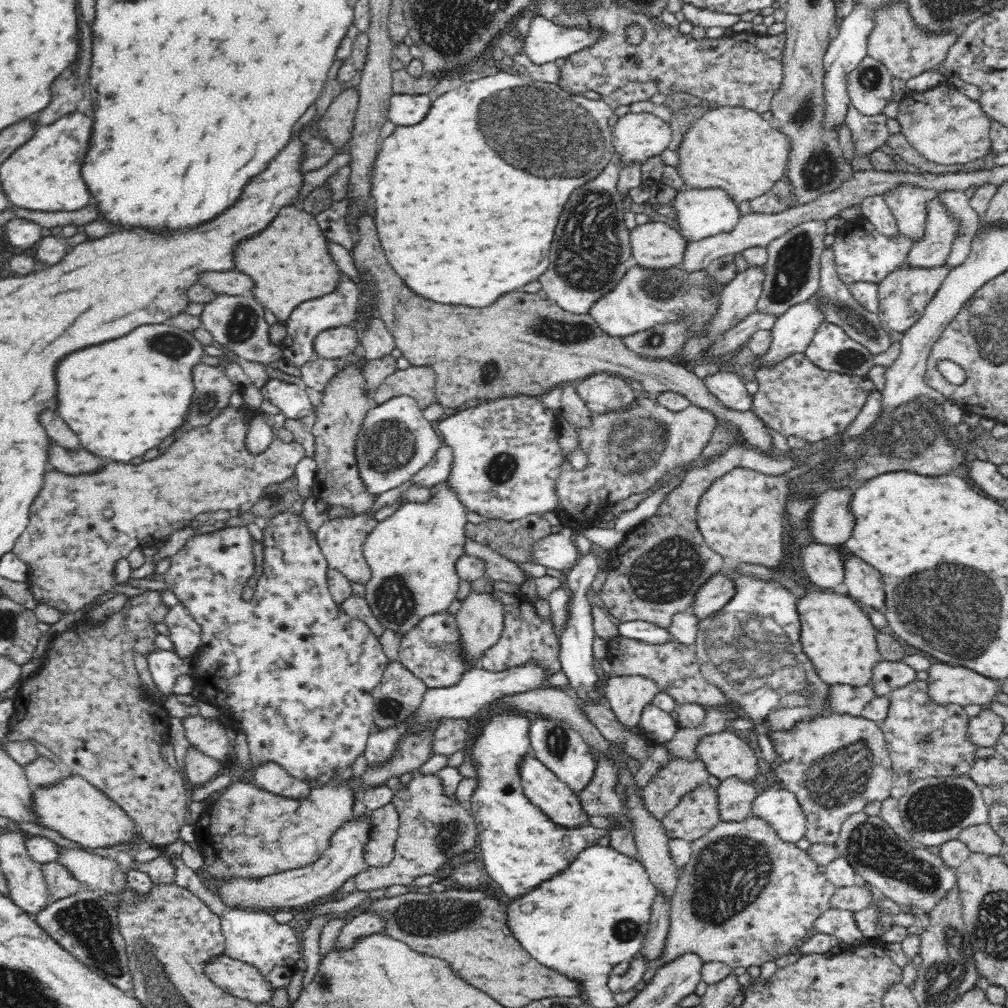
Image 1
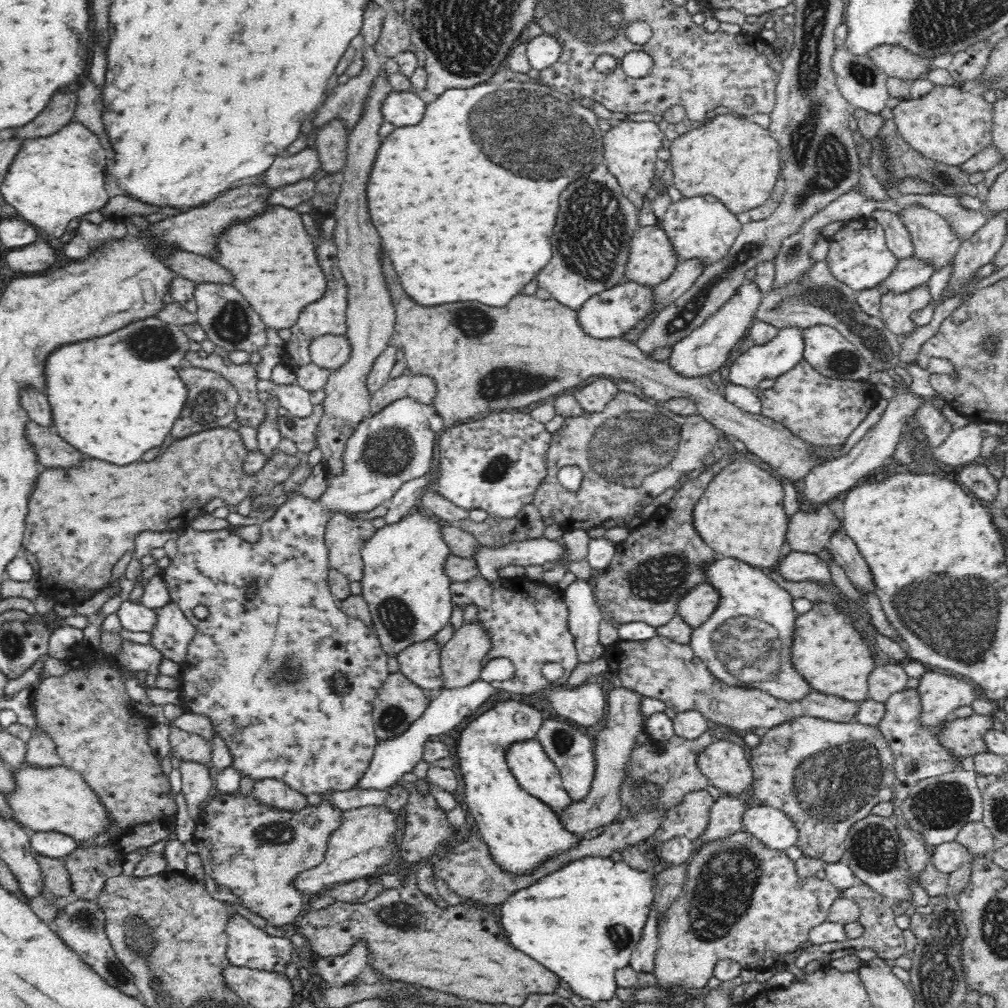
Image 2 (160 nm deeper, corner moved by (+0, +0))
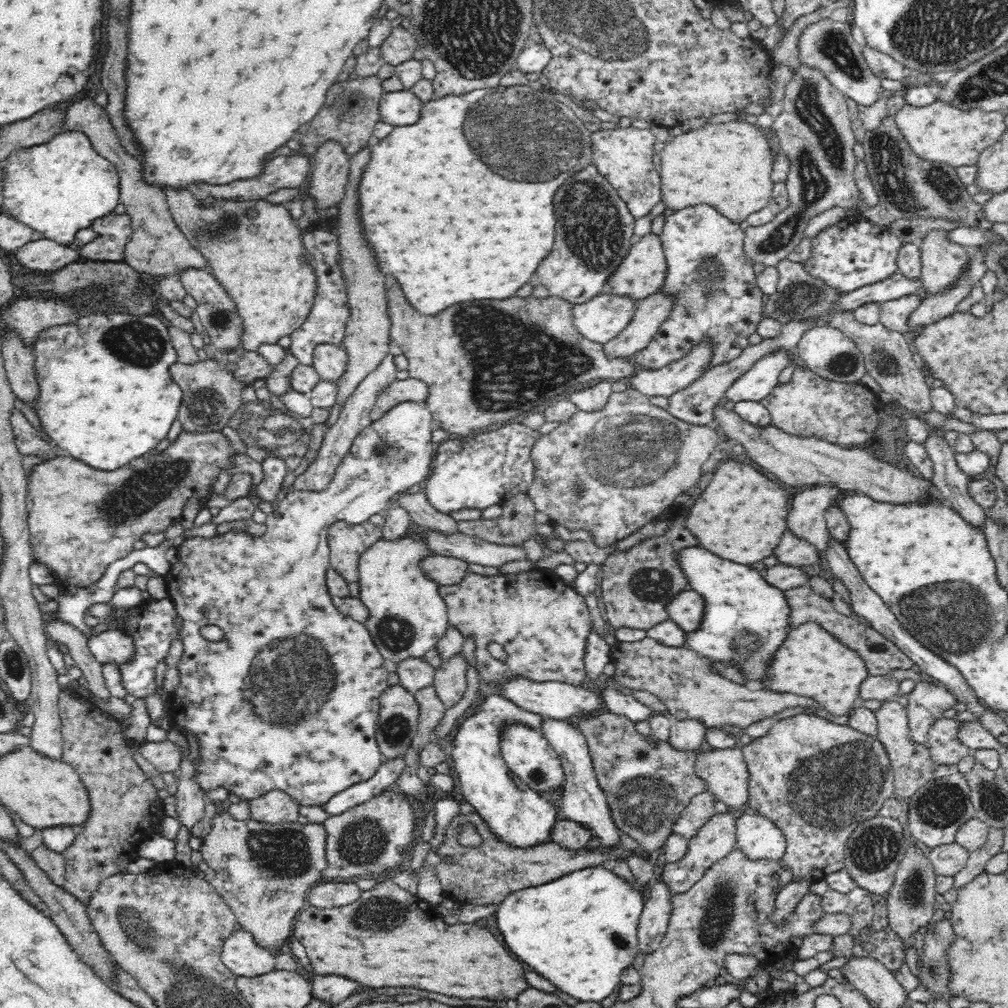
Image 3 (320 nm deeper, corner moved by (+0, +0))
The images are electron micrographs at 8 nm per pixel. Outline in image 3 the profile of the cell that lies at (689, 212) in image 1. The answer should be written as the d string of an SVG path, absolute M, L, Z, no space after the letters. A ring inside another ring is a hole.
M694 204L673 211L665 221L664 232L660 237L668 264L668 275L664 286L660 289L676 295L676 306L648 346L633 356L637 366L642 369L658 370L684 356L692 345L702 340L713 340L717 344L710 367L734 360L744 348L750 346L749 337L756 332L757 324L764 318L765 294L756 285L757 276L753 266L748 265L746 257L743 256L742 228L712 205Z

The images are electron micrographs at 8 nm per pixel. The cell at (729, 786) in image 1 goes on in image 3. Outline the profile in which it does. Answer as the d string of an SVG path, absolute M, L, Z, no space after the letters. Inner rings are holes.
M730 809L728 812L724 812L724 814L714 814L702 826L698 834L689 839L688 852L682 857L682 860L675 863L667 863L662 868L660 879L666 885L666 888L668 888L668 892L671 892L672 895L688 892L702 878L704 871L711 864L726 856L731 849L736 847L737 818L738 816L735 814L735 811L731 811Z

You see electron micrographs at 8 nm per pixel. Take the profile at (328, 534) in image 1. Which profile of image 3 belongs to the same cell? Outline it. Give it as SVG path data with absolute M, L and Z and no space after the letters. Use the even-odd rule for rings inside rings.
M345 520L335 522L329 528L326 543L331 566L349 583L358 581L360 555L374 541L382 538L381 527L370 520L360 524Z

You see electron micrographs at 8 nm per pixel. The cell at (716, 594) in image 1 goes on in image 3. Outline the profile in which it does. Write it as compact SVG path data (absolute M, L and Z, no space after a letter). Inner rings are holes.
M689 588L679 592L667 606L668 616L680 628L690 632L696 630L704 616L706 601L698 591Z

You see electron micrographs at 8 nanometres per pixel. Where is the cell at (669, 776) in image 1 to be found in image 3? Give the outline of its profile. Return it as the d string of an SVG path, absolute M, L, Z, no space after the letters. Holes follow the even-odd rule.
M478 814L456 816L452 820L450 828L448 827L444 844L436 850L436 853L442 856L442 862L439 862L436 868L436 875L442 883L445 896L468 900L468 896L472 894L476 906L498 905L507 896L510 896L511 892L516 892L518 889L546 884L574 869L605 865L606 862L612 864L619 859L637 854L634 850L624 848L622 843L614 843L606 845L606 847L599 846L590 851L586 847L577 849L562 847L554 841L529 848L528 851L520 851L518 848L500 843ZM466 824L470 824L478 833L480 841L477 845L461 843L460 836Z

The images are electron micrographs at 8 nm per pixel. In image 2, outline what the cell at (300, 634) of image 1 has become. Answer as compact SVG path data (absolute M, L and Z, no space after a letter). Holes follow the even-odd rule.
M404 397L387 404L382 410L360 422L355 428L354 434L348 439L344 452L345 474L332 479L330 486L326 488L326 492L318 500L304 498L299 492L287 494L288 499L277 508L274 515L269 519L260 521L261 539L258 542L250 543L238 536L237 528L231 525L222 530L198 531L189 526L177 530L177 552L171 558L170 564L165 569L161 569L160 575L170 591L173 602L178 604L197 630L189 644L186 660L181 664L180 690L184 701L181 706L188 709L189 712L204 715L210 719L216 735L225 740L232 763L240 771L242 777L248 776L254 781L274 777L289 784L290 787L298 789L306 796L310 793L322 795L354 788L358 785L359 780L362 780L363 774L370 764L374 747L378 742L373 723L373 701L377 696L377 691L383 686L386 677L389 676L390 670L388 670L386 663L389 656L384 651L374 628L364 624L361 620L349 617L342 612L342 609L338 608L337 599L332 596L329 587L328 574L331 566L324 542L324 527L326 521L334 513L367 513L380 504L387 504L402 484L424 476L432 468L432 456L434 456L438 432L432 430L429 420L426 419L420 406L422 404L417 400ZM251 582L256 584L256 594L254 598L246 599L246 587ZM198 606L204 606L208 610L204 620L200 620L194 614L194 608L198 608Z

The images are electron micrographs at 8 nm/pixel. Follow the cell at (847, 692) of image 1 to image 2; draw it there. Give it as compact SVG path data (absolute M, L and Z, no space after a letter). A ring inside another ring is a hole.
M660 634L650 640L618 640L607 647L606 656L609 671L620 678L623 687L636 690L645 697L662 700L677 714L686 710L698 710L706 719L740 733L760 726L769 730L801 717L820 718L831 722L855 721L862 704L840 695L818 691L813 691L798 703L782 703L769 693L728 687L714 679L690 644L678 644Z

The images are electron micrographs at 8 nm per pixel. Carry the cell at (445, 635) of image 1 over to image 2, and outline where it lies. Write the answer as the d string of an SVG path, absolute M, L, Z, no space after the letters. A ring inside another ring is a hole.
M435 635L426 640L406 645L397 652L400 671L411 682L426 692L440 692L445 689L445 677L441 667L442 646Z

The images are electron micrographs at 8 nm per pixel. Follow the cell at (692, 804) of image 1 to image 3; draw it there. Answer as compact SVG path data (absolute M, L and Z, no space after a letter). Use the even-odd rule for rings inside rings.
M708 791L694 795L671 826L671 834L691 839L714 814L717 799Z

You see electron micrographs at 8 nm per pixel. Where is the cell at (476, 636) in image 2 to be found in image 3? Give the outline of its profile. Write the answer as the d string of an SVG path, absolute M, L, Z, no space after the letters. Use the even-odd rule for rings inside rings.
M464 650L448 657L435 669L433 686L447 708L456 706L467 690L468 661Z

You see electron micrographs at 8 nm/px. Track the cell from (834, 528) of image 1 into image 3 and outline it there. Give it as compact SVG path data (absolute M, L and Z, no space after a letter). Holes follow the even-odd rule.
M787 527L786 532L782 534L778 548L776 548L776 556L778 556L780 563L808 566L810 564L815 565L818 562L820 552L818 552L814 543L798 536L792 528Z

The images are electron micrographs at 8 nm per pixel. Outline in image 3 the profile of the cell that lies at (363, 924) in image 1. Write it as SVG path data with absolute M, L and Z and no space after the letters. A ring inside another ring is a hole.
M314 973L311 990L312 994L324 999L326 1003L332 1003L332 1006L336 1006L346 1000L358 987L358 982L350 977Z

